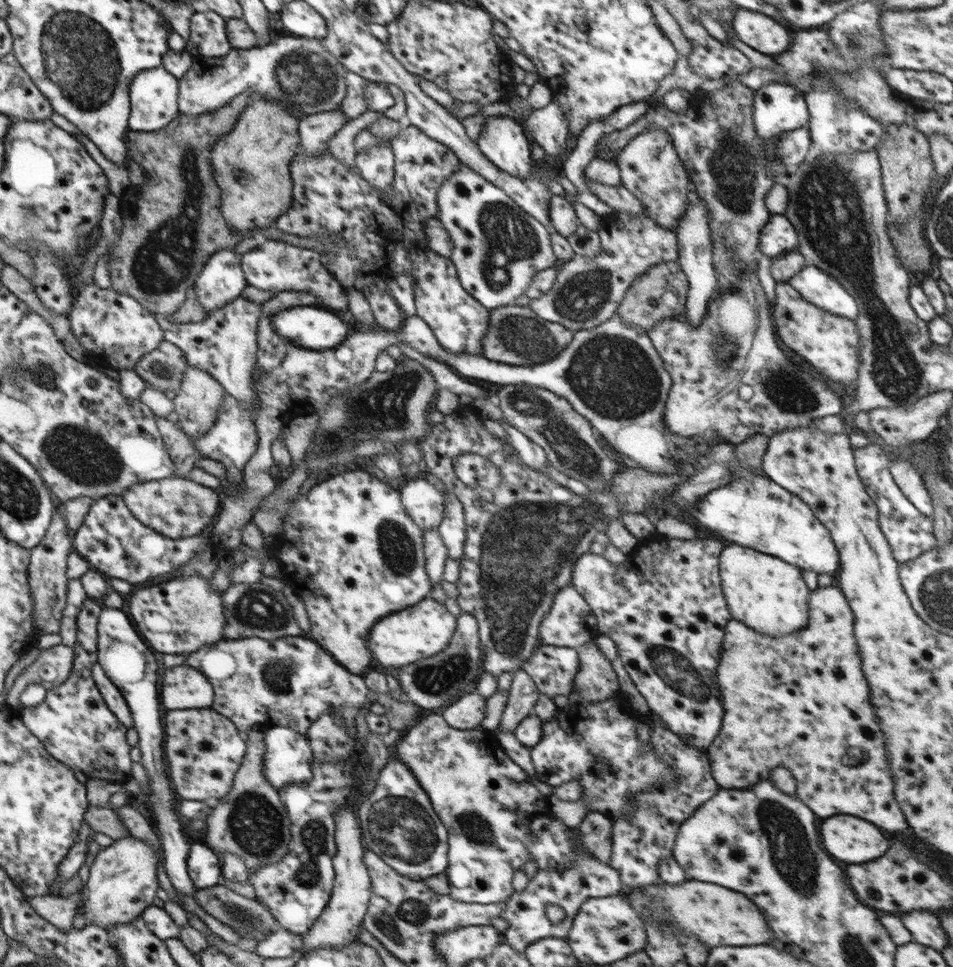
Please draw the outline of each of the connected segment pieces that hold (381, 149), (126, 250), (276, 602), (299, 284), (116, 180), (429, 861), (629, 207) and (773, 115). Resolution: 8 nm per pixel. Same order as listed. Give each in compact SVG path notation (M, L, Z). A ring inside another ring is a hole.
M372 146L355 155L358 171L370 185L390 189L394 181L395 157L387 146Z
M251 94L238 95L224 107L198 116L178 114L173 122L157 131L130 129L131 161L140 164L154 184L144 188L130 206L130 217L120 239L110 246L108 272L115 292L128 293L152 313L171 316L186 300L184 290L194 284L196 274L204 270L210 256L233 249L243 240L230 229L221 212L212 151L238 124ZM140 278L144 292L170 294L140 294Z
M262 582L232 584L225 590L226 628L225 638L237 640L257 637L263 640L277 640L286 636L302 635L294 620L294 612L282 591L276 592Z
M262 240L262 244L243 254L242 270L247 284L262 291L308 292L320 299L319 306L334 310L349 309L348 290L328 272L321 263L321 254L315 250L289 245L283 241Z
M78 132L74 134L81 144L89 152L89 156L93 158L104 169L106 174L110 177L110 188L112 193L118 197L124 194L124 190L131 184L129 169L125 165L118 165L118 163L111 162L102 152L91 142L88 136Z
M391 748L389 761L376 780L376 788L358 808L359 825L368 850L377 853L400 875L424 881L445 872L448 861L447 828L408 765Z
M585 175L584 181L586 181L589 190L602 202L611 206L615 212L624 212L624 214L632 214L632 216L645 216L644 210L646 210L646 207L642 207L640 199L637 199L623 185L616 187L598 184L598 182L592 182L590 178L586 178Z
M773 83L762 86L754 92L752 118L756 126L756 134L768 147L777 144L776 138L792 129L806 127L809 121L809 110L804 95L790 85Z

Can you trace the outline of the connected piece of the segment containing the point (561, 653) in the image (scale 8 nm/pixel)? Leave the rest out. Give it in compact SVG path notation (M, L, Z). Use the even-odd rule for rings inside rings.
M540 644L521 669L532 677L540 693L550 698L556 694L568 696L579 670L578 652L570 647Z

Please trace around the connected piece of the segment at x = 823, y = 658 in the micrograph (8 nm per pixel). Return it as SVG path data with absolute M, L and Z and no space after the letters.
M836 584L811 590L808 608L810 618L805 628L775 638L755 632L739 620L729 620L716 670L724 716L718 736L705 751L712 776L721 789L746 789L769 778L776 768L783 767L794 775L796 796L816 816L857 816L874 826L888 828L892 836L906 831L910 834L912 828L894 797L895 784L889 768L886 738L878 724L874 706L870 704L868 680L862 674L860 646L853 634L852 608L842 588Z

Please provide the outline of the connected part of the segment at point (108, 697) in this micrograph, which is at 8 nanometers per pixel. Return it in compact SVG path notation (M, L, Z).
M96 662L93 666L93 679L100 687L105 703L117 715L118 720L126 727L136 727L133 720L132 710L129 708L128 701L120 689L106 676L104 669Z

